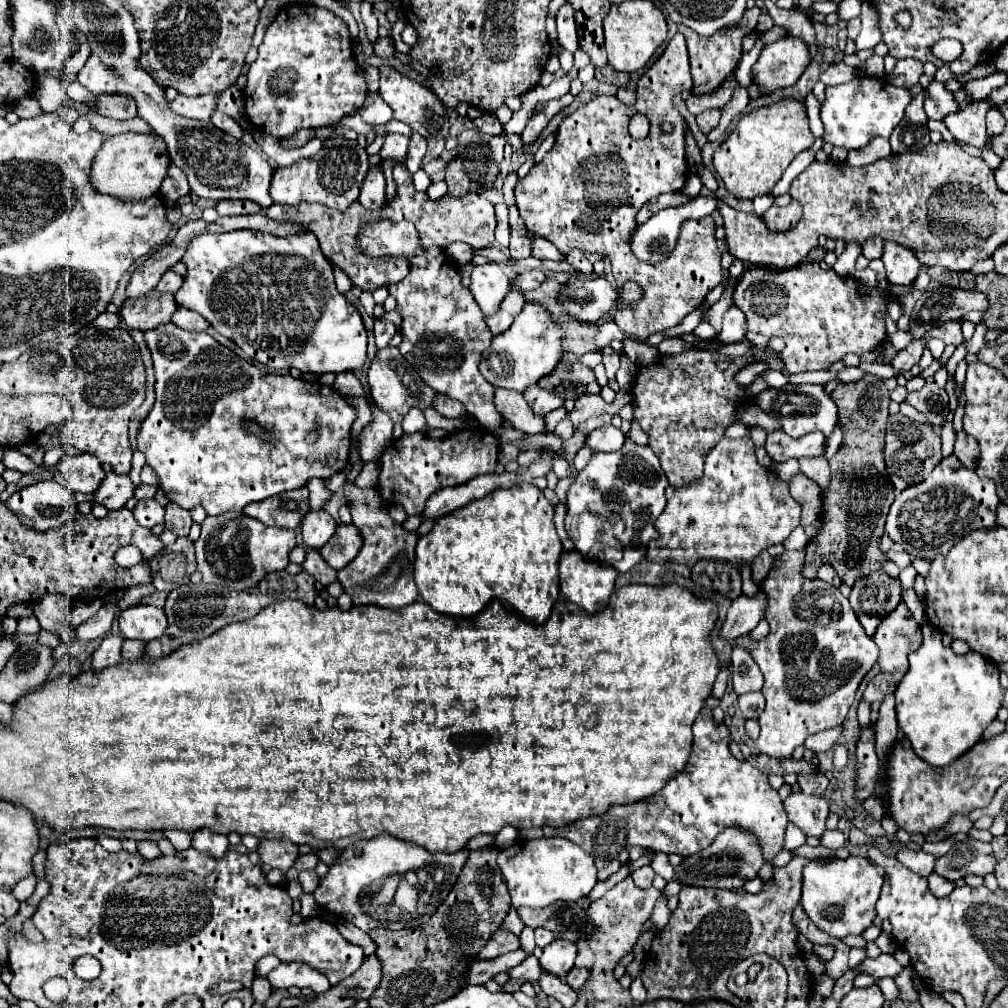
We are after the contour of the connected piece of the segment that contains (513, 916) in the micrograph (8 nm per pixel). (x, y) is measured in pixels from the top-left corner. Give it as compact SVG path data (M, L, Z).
M513 907L509 909L507 917L503 919L503 923L501 923L501 929L505 929L505 931L511 931L513 935L521 935L521 929L523 929L523 925L521 925L521 919L517 917L517 913L515 913L515 909L513 909Z

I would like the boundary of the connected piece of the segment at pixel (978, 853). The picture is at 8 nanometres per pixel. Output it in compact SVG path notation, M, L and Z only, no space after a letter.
M967 839L953 843L949 853L937 859L935 871L941 877L947 877L951 881L961 879L965 875L987 875L995 871L995 857L991 843Z

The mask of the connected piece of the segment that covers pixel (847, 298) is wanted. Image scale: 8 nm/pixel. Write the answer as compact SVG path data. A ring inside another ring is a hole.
M803 261L793 269L769 269L769 267L751 267L739 279L735 293L735 305L747 317L747 335L745 339L765 351L769 347L771 337L781 337L785 341L785 349L779 353L779 359L785 365L785 373L801 373L801 371L819 371L827 369L835 361L841 361L847 353L863 355L879 345L885 339L885 321L881 319L875 327L875 317L887 315L887 293L877 287L859 285L851 277L839 277L831 267L821 269L819 263Z

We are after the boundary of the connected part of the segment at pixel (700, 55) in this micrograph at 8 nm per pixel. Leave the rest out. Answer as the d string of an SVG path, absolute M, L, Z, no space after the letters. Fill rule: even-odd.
M753 7L745 13L745 17L731 27L725 27L717 33L713 33L713 37L701 37L697 33L693 33L693 29L689 27L679 27L679 31L685 35L687 47L689 47L689 61L691 61L691 77L693 77L693 95L703 95L703 93L713 93L717 91L727 77L735 71L737 63L741 61L743 49L741 49L741 37L755 31L757 25L757 17L759 17L759 7Z

